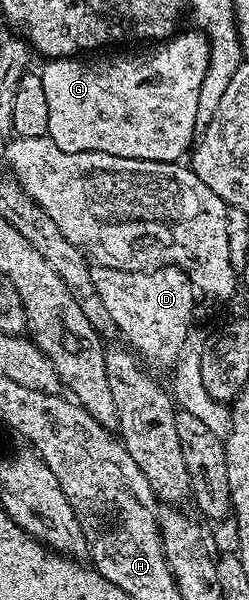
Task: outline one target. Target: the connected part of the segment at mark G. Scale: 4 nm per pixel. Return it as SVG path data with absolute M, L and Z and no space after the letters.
M190 30L191 32L178 31L172 38L158 43L157 48L150 56L125 56L122 60L109 60L96 68L93 64L80 64L77 58L64 60L49 60L45 69L40 69L39 75L43 82L43 91L47 93L47 136L52 139L59 149L65 152L95 151L103 154L111 154L119 158L131 158L132 160L160 160L162 162L177 162L182 159L181 155L190 151L195 140L196 133L196 110L198 109L199 90L203 85L204 75L207 74L210 42L202 31Z

